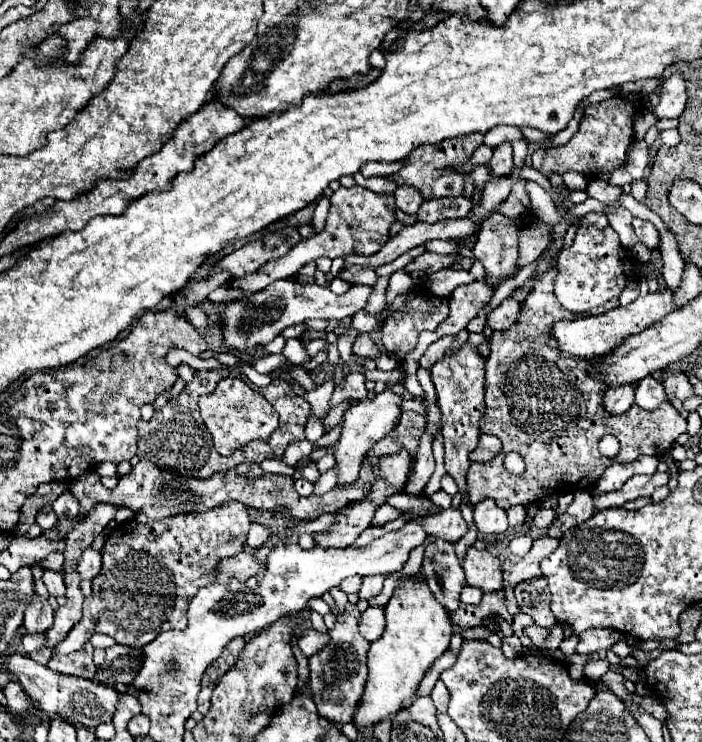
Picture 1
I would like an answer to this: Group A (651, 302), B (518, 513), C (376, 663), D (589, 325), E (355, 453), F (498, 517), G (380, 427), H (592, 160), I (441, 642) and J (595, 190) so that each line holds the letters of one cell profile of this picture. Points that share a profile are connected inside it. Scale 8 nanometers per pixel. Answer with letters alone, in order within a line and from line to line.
A D
B
C I
E G
F
H
J

